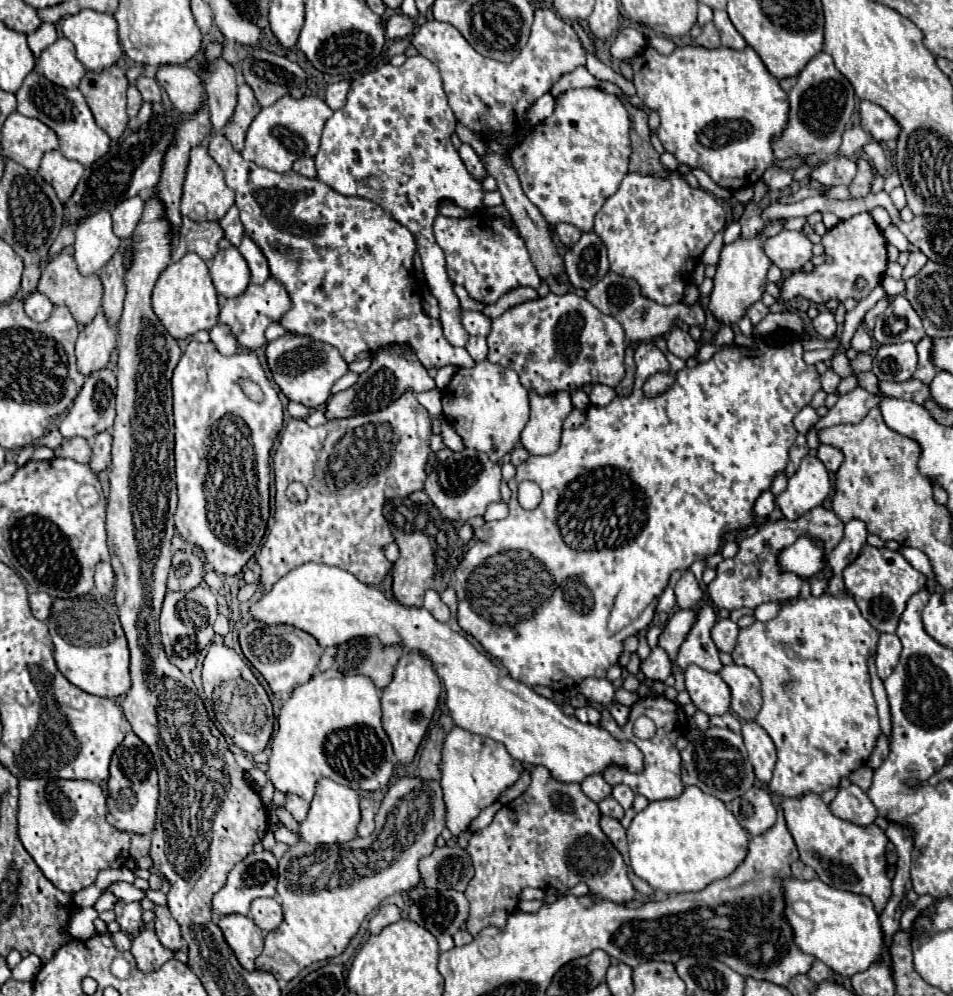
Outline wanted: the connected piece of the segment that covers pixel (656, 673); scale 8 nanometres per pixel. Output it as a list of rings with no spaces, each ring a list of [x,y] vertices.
[[[654,648],[650,652],[650,656],[640,664],[640,670],[644,672],[646,678],[664,682],[670,676],[670,666],[672,666],[672,662],[670,662],[668,654],[662,648]]]

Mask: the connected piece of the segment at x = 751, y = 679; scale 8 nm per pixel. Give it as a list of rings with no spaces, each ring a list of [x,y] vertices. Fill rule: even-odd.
[[[738,664],[724,666],[720,672],[722,680],[730,686],[732,692],[732,704],[730,708],[744,720],[754,720],[754,716],[760,710],[760,680],[758,676]]]

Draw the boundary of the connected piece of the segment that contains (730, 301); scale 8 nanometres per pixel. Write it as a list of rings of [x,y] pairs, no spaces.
[[[776,220],[772,226],[768,226],[760,234],[756,234],[754,238],[740,238],[736,242],[724,246],[720,262],[718,262],[716,276],[714,276],[714,290],[712,290],[710,302],[708,302],[708,310],[724,326],[734,326],[740,318],[746,316],[748,308],[762,298],[766,282],[768,282],[766,270],[772,266],[772,262],[762,252],[762,242],[764,242],[764,238],[774,236],[780,230],[782,230],[782,220]]]

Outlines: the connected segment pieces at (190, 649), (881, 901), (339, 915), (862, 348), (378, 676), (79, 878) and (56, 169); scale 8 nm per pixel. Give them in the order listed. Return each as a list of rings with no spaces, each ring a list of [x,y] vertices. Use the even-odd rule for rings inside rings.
[[[198,586],[190,592],[168,592],[162,604],[162,612],[160,612],[160,636],[162,636],[162,644],[164,644],[164,652],[168,656],[168,660],[172,660],[172,664],[176,668],[180,668],[184,674],[190,674],[196,666],[196,656],[200,654],[200,650],[204,650],[206,644],[212,642],[214,636],[214,620],[216,620],[216,596],[210,588]]]
[[[806,792],[804,796],[796,798],[778,796],[778,802],[784,810],[786,826],[798,846],[800,860],[814,868],[822,882],[842,890],[864,894],[874,902],[876,912],[882,912],[892,898],[892,882],[886,874],[884,852],[888,838],[884,830],[876,824],[858,826],[838,818],[830,810],[830,804],[826,804],[816,792]]]
[[[400,778],[390,790],[386,792],[382,806],[376,814],[376,828],[368,838],[354,838],[348,844],[304,844],[300,840],[300,824],[282,808],[274,808],[280,822],[298,836],[296,846],[290,846],[288,852],[278,860],[278,898],[284,910],[282,924],[268,932],[264,938],[264,950],[256,958],[256,968],[264,972],[272,972],[278,980],[292,980],[296,978],[306,966],[326,960],[332,956],[340,956],[352,936],[358,932],[364,918],[388,896],[396,892],[408,892],[420,882],[418,860],[428,856],[434,846],[436,838],[444,830],[444,802],[442,802],[442,788],[438,782],[424,782],[420,778]]]
[[[860,324],[860,326],[858,326],[858,330],[854,332],[852,348],[854,348],[856,352],[868,352],[868,350],[870,350],[870,346],[872,346],[872,338],[870,338],[870,336],[868,336],[868,332],[864,330],[864,326]]]
[[[352,638],[338,646],[334,668],[344,676],[368,676],[376,688],[392,682],[392,672],[402,656],[400,646],[382,646],[378,638]]]
[[[20,780],[18,832],[44,876],[64,892],[90,886],[98,872],[120,868],[130,858],[130,834],[106,822],[106,796],[90,780]]]
[[[52,150],[44,154],[38,172],[48,184],[52,184],[58,198],[66,202],[82,178],[84,166],[80,162],[68,160],[60,150]]]

